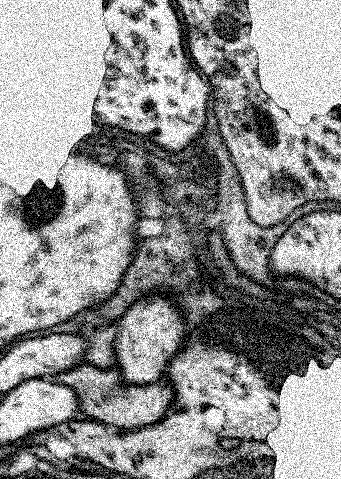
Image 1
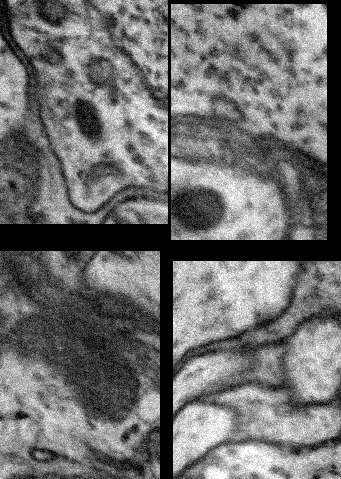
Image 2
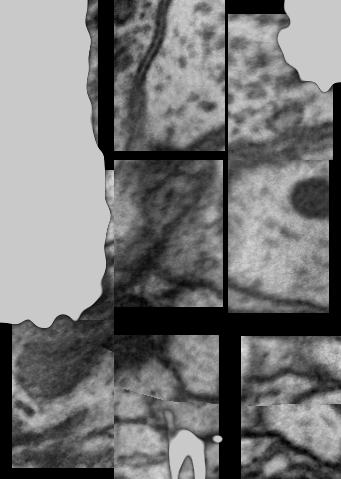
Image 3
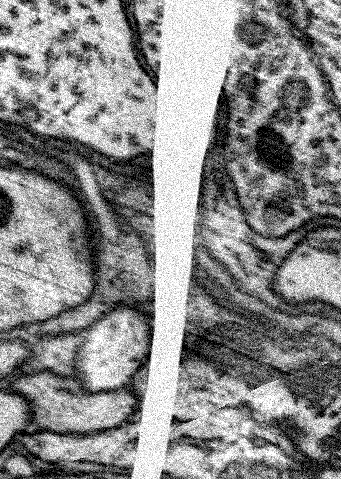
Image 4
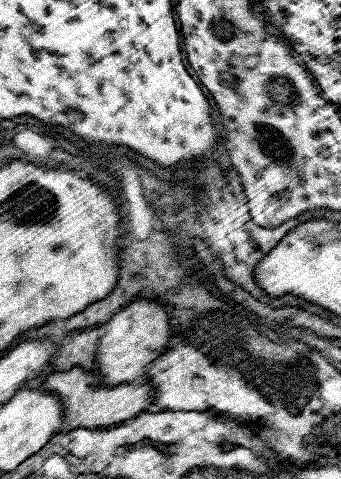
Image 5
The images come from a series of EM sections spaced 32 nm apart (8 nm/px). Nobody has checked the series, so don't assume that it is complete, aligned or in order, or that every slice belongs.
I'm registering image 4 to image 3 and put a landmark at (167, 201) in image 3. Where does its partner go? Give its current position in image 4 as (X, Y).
(147, 209)

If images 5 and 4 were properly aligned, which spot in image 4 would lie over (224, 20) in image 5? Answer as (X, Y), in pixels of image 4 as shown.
(256, 22)

